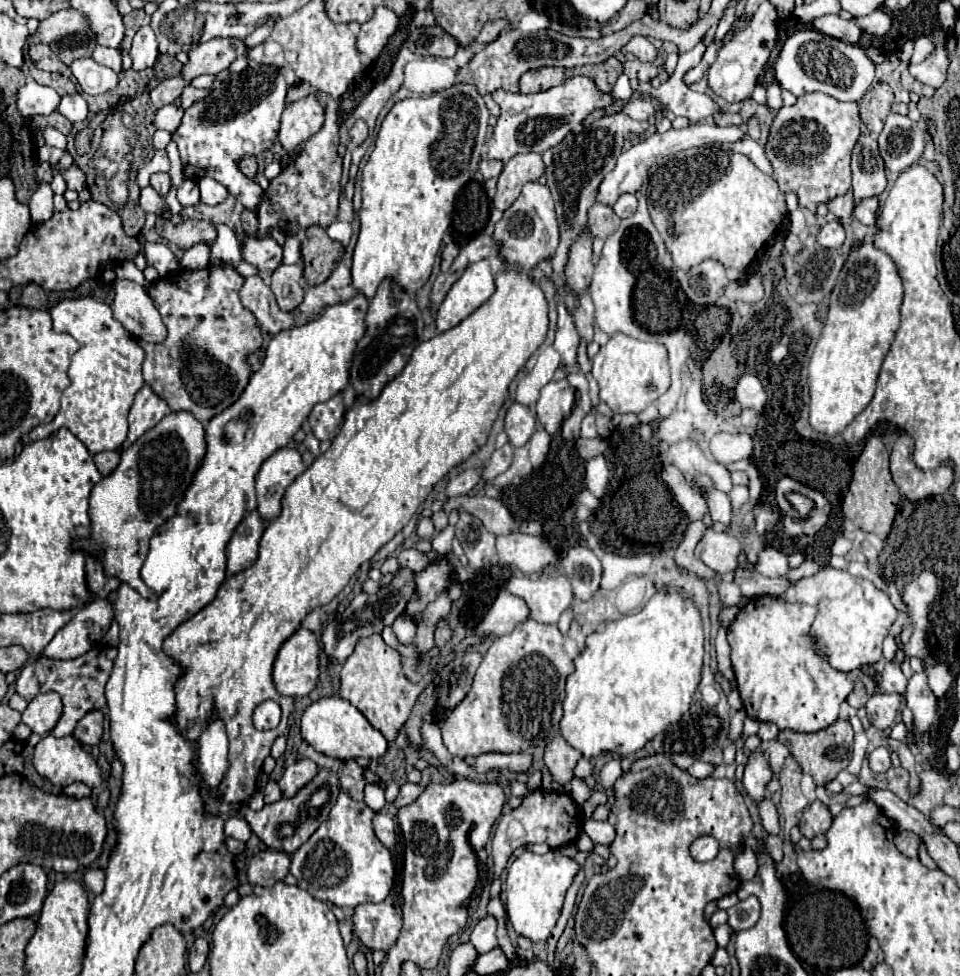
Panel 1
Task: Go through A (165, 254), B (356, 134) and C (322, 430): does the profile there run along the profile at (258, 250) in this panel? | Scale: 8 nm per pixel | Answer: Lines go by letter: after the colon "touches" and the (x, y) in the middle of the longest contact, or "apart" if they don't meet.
A: apart
B: apart
C: apart

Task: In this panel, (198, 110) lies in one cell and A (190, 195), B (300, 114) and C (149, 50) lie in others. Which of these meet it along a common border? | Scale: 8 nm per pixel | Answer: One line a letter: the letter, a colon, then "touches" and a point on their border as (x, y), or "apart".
A: touches (192, 178)
B: touches (279, 121)
C: apart

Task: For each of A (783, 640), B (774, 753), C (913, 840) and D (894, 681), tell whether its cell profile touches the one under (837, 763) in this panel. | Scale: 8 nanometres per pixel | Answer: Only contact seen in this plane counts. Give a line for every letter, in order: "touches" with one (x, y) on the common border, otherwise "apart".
A: touches (809, 732)
B: touches (784, 744)
C: apart
D: apart

